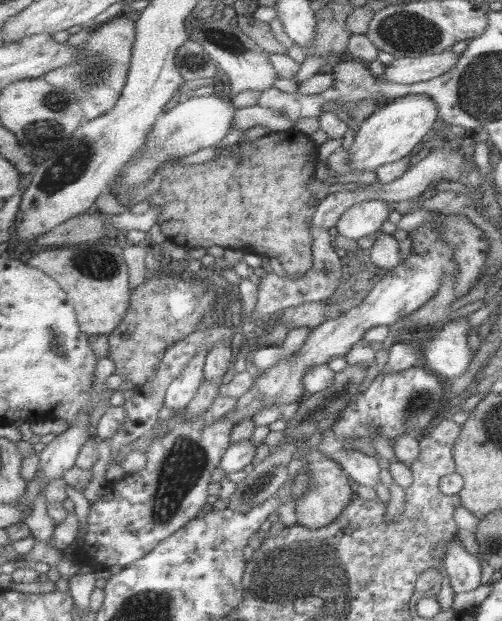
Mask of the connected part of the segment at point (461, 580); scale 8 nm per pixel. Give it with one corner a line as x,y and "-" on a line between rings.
453,540
443,557
443,568
454,593
471,591
481,583
481,560
469,554
461,540

